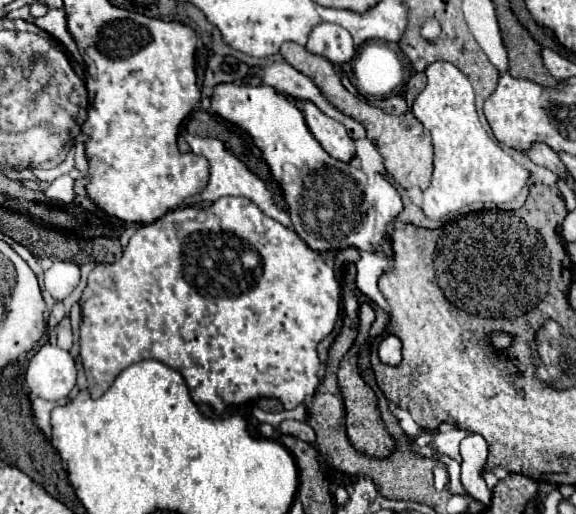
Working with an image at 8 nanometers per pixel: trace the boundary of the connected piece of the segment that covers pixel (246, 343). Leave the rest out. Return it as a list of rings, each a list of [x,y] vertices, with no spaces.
[[[225,196],[217,202],[213,202],[209,208],[187,206],[187,208],[171,210],[163,218],[155,220],[153,224],[141,226],[131,236],[119,262],[97,264],[87,278],[87,286],[79,300],[81,310],[79,344],[81,344],[81,360],[83,360],[85,376],[89,380],[89,392],[93,398],[99,398],[113,384],[113,380],[119,376],[121,370],[125,370],[127,366],[141,362],[145,358],[155,358],[155,360],[167,364],[169,368],[181,372],[195,404],[201,404],[201,402],[211,404],[215,408],[215,412],[223,412],[229,404],[245,404],[245,402],[261,398],[261,396],[277,398],[285,410],[293,410],[307,396],[313,396],[319,386],[317,346],[335,328],[335,322],[339,316],[339,294],[341,294],[341,290],[335,280],[333,268],[325,262],[325,258],[321,254],[309,250],[305,246],[305,242],[291,228],[285,228],[283,224],[265,216],[251,200]]]

